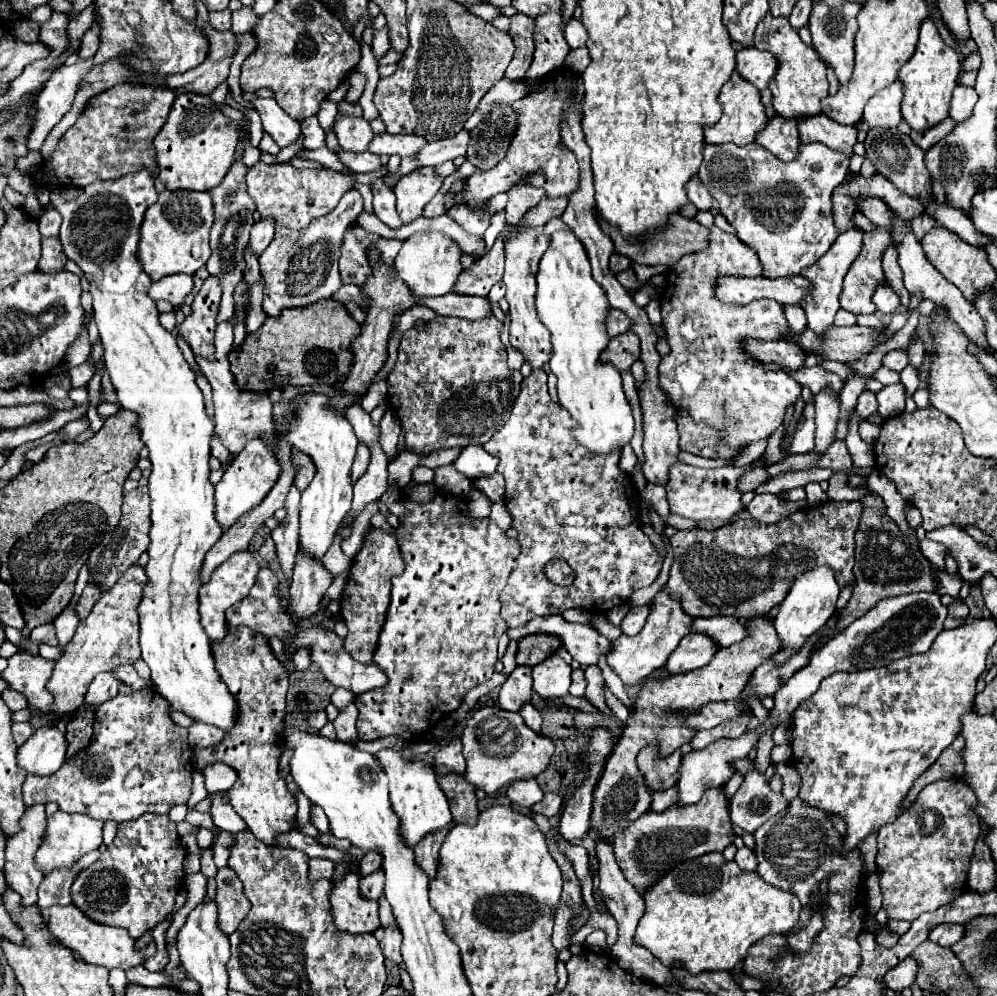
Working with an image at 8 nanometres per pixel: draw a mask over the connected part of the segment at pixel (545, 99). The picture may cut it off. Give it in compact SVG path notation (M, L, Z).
M557 69L545 75L541 79L541 85L543 89L533 91L513 103L517 113L517 131L511 139L507 155L491 171L475 171L471 177L467 177L467 187L457 197L457 203L491 199L493 195L507 191L507 187L513 187L515 183L543 187L547 197L569 195L577 187L579 167L575 153L567 149L567 145L561 141L561 121L563 111L567 111L569 105L583 99L581 75L567 69Z

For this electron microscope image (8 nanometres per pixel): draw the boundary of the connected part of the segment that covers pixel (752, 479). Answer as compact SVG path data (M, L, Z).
M757 467L757 469L753 469L753 471L749 471L747 475L743 475L741 479L739 479L739 491L751 491L751 489L757 489L759 485L763 485L765 481L769 481L771 477L769 477L769 473L767 473L767 469L765 467Z

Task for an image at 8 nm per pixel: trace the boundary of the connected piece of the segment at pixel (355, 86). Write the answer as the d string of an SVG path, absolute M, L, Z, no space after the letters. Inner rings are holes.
M353 71L351 75L349 75L349 91L347 91L347 95L345 95L345 101L349 101L349 103L355 103L355 101L359 101L359 97L361 97L361 93L363 93L363 87L365 87L365 75L363 73L359 73L359 71Z

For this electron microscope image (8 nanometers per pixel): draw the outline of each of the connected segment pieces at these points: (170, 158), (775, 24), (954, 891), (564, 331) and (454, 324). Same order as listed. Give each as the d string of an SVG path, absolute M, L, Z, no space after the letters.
M185 93L179 95L171 107L167 123L161 127L153 145L157 149L159 179L167 189L189 189L189 191L209 191L217 187L227 175L237 147L237 127L225 117L211 97Z
M771 13L757 25L755 31L755 47L771 51L777 61L779 69L769 83L773 93L773 107L777 115L785 119L807 119L809 115L821 113L821 99L825 99L829 83L827 83L827 65L819 59L813 47L805 45L799 33L791 27L787 17L773 17Z
M961 777L945 779L927 785L919 797L911 803L911 807L893 823L887 823L879 829L877 835L877 873L879 873L879 885L883 893L883 909L887 913L887 919L907 919L913 921L921 913L937 911L939 907L951 903L951 899L957 899L965 893L967 887L967 867L969 859L973 855L973 847L981 835L981 823L979 817L973 813L975 795L967 787L967 783Z
M571 229L555 231L551 235L549 247L545 255L541 257L539 271L537 271L537 313L545 327L551 333L551 345L553 355L549 361L551 371L557 375L557 393L559 393L559 405L569 411L569 415L575 419L575 427L571 433L575 439L587 447L595 455L607 455L615 447L623 447L631 441L635 431L635 421L631 415L631 405L623 393L621 375L615 367L599 365L599 355L609 343L609 335L605 329L605 317L609 311L609 301L605 297L605 291L599 287L599 283L591 277L591 265L585 253L585 247L575 239L575 233Z
M493 315L479 321L437 317L429 321L429 327L425 331L409 329L403 333L397 363L387 377L387 397L389 409L395 411L401 421L405 445L409 451L425 457L437 449L465 447L473 443L483 445L495 435L495 431L499 431L499 427L503 427L503 419L509 419L513 403L513 371L509 371L507 367L507 351L499 339L501 327L503 325Z

